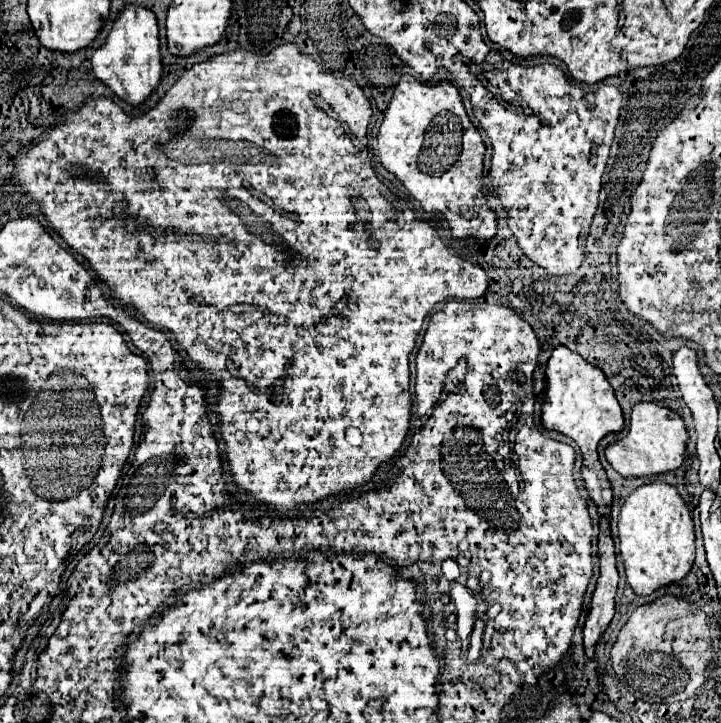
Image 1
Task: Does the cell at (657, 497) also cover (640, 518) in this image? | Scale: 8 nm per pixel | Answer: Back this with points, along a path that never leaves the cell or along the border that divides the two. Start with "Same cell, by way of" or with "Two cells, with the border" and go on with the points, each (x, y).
Same cell, by way of (647, 514)

